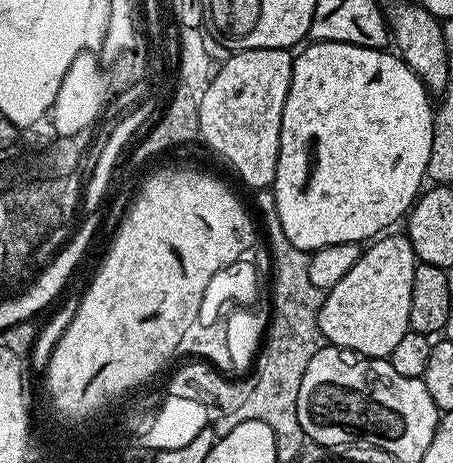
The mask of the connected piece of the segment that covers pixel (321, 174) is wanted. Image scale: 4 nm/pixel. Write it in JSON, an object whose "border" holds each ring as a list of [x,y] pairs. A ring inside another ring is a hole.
{"border":[[[319,40],[309,42],[296,53],[291,74],[291,86],[287,90],[287,102],[283,106],[283,122],[279,134],[279,158],[271,191],[275,198],[275,206],[279,214],[279,222],[283,226],[283,234],[296,247],[304,252],[316,253],[316,248],[333,248],[336,244],[357,244],[360,240],[372,241],[380,237],[397,219],[404,217],[413,207],[423,185],[426,183],[425,172],[430,171],[429,159],[433,145],[434,105],[429,105],[429,96],[425,93],[426,81],[423,81],[404,63],[401,57],[389,50],[364,48],[343,42],[327,42]]]}

